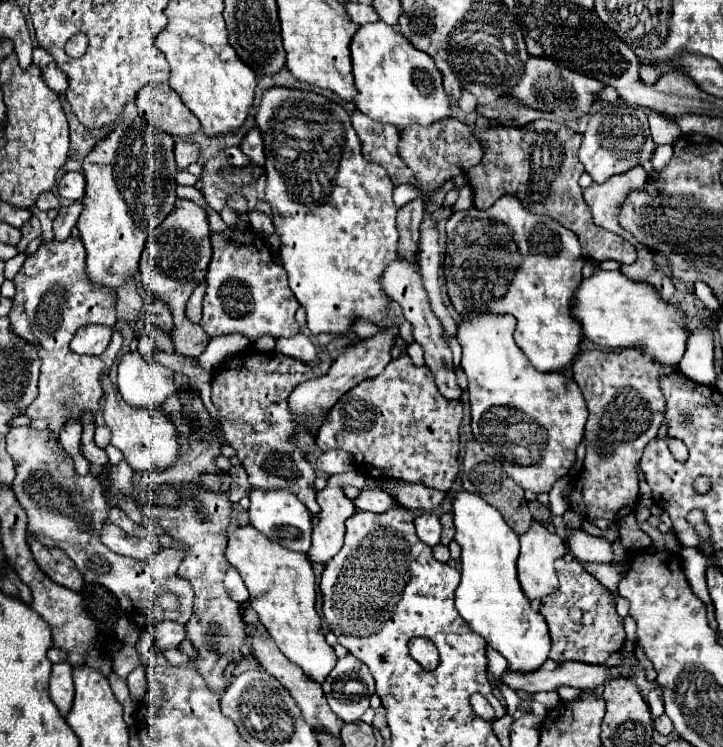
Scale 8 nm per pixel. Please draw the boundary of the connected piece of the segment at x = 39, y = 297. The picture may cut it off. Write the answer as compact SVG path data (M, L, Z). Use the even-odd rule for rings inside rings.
M69 237L67 241L45 241L33 255L27 255L13 283L17 287L17 293L13 297L13 309L9 313L11 327L19 337L35 345L43 359L39 395L25 415L29 415L31 419L49 419L49 431L53 435L59 435L65 421L81 419L87 409L93 413L97 413L99 409L103 397L101 377L109 373L123 343L121 333L115 329L117 293L89 281L85 271L85 249L79 237ZM89 323L113 327L111 343L101 355L77 355L69 349L69 343L77 329Z

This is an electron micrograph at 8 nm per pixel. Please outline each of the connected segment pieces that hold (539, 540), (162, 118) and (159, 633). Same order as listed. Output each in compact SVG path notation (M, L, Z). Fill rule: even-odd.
M537 521L521 537L521 555L517 559L519 581L527 599L541 599L559 589L553 563L567 553L563 539L549 533Z
M145 85L137 93L135 103L139 115L173 137L189 137L201 129L199 119L179 101L179 95L169 85Z
M161 621L152 628L152 631L157 637L157 645L161 651L179 647L181 641L185 639L185 625L179 625L175 621Z

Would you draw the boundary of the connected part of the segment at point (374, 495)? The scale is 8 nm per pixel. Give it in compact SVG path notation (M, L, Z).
M363 487L359 491L359 495L353 499L355 507L361 511L373 511L373 513L383 513L393 505L393 499L389 497L389 493L381 491L381 489L367 489Z

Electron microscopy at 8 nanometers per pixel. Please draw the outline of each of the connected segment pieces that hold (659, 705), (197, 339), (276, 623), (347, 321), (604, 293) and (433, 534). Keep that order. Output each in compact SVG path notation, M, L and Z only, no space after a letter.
M657 687L657 689L653 689L653 691L649 693L647 703L649 703L649 711L651 711L651 715L653 715L653 717L663 715L663 691L661 691L659 687Z
M177 199L171 215L151 231L145 243L145 251L141 255L139 269L147 291L151 291L157 297L163 297L171 305L171 313L175 321L173 343L175 343L175 351L181 355L199 357L209 343L209 335L203 331L203 327L193 325L185 315L189 295L199 283L205 281L209 261L211 261L211 231L209 231L207 213L203 211L201 205L193 201Z
M237 527L225 549L225 559L239 571L249 589L249 605L259 615L259 623L271 633L281 653L299 665L311 679L325 681L327 673L335 667L337 655L327 645L321 631L321 617L315 611L315 575L313 565L305 553L295 553L277 541L263 537L255 527Z
M271 87L255 113L257 129L265 145L267 189L265 199L273 209L275 233L281 239L279 255L287 271L289 287L307 311L307 327L313 335L345 333L355 317L363 315L377 323L387 317L387 295L379 285L383 269L397 259L397 207L391 199L393 183L389 173L361 155L361 139L351 127L349 113L323 95L313 91Z
M597 269L591 277L585 277L573 295L571 317L581 323L583 337L591 343L607 349L617 347L641 347L645 355L655 357L663 365L677 367L689 337L687 317L681 307L665 303L653 287L647 283L627 281L621 271Z
M421 513L415 519L415 527L417 527L417 537L427 543L429 547L437 545L441 539L441 523L439 517L435 513Z

